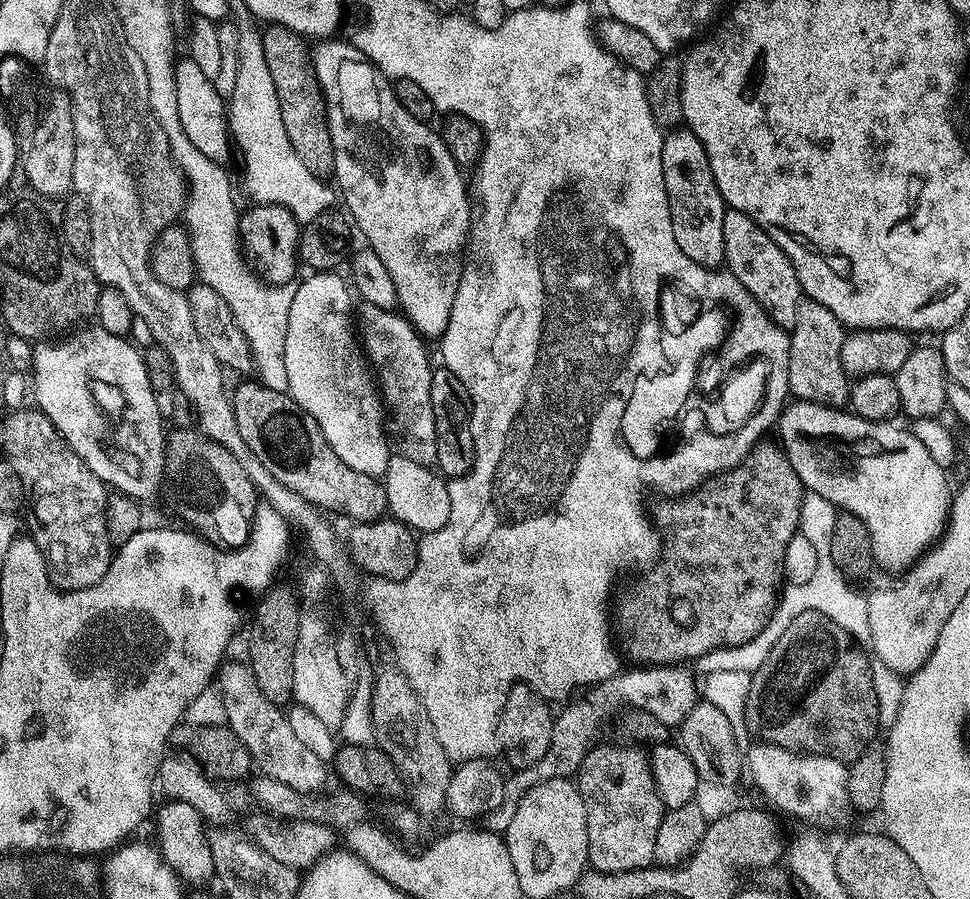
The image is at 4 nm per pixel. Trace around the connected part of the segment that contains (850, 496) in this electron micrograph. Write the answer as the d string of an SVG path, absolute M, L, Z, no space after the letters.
M801 400L792 402L785 407L780 413L778 421L778 429L780 428L779 443L782 445L784 453L790 458L790 466L794 466L794 474L798 474L798 478L803 482L807 491L814 494L822 494L822 498L826 498L840 512L849 512L858 518L862 518L862 522L866 522L866 526L870 530L870 538L872 539L872 553L875 556L875 563L884 568L889 568L895 574L903 573L912 567L937 540L940 539L945 531L948 522L948 513L952 506L953 493L948 492L948 480L944 477L942 464L932 452L923 445L922 442L907 428L899 428L896 422L881 422L879 420L867 420L861 416L852 415L851 411L841 410L840 408L827 408L824 404L811 404L809 400Z

